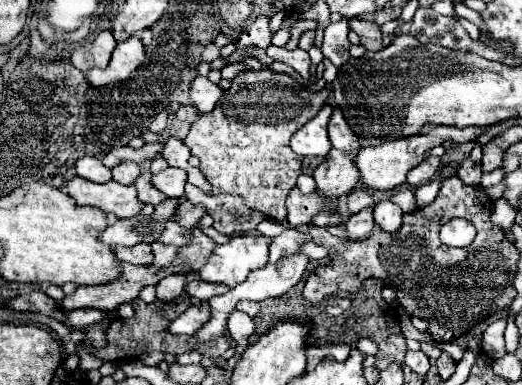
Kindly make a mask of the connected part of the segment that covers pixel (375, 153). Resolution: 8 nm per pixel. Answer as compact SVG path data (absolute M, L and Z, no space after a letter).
M433 127L427 135L413 135L413 137L407 137L407 139L395 139L395 141L389 141L389 143L381 143L377 147L363 147L359 151L359 155L355 157L355 165L357 165L357 169L359 169L367 187L373 187L373 189L379 189L379 191L389 191L397 185L403 185L405 179L407 179L407 173L413 167L417 167L425 159L425 153L431 151L433 147L443 145L445 141L469 143L469 141L475 141L485 131L487 129L479 129L479 127L465 127L465 129Z

